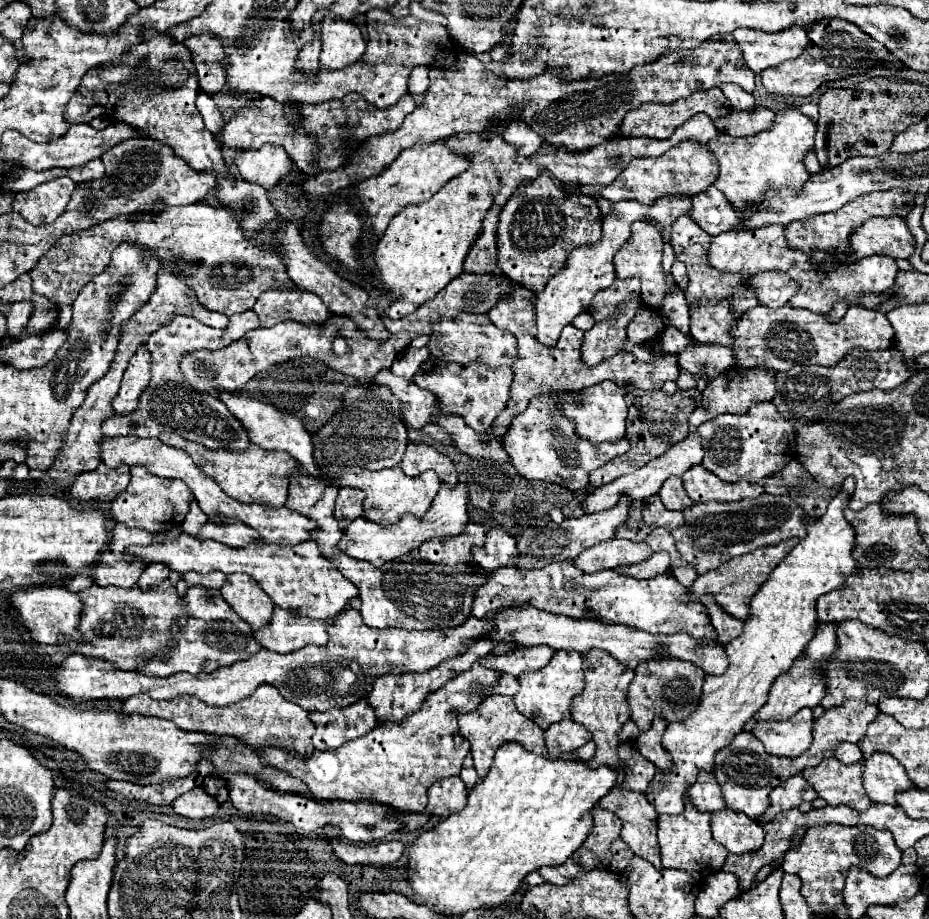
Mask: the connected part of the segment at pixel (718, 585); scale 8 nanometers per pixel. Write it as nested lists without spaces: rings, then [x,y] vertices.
[[[790,539],[790,541],[782,541],[778,545],[768,545],[768,547],[756,549],[748,555],[742,555],[742,557],[734,557],[732,561],[724,563],[720,569],[714,569],[714,571],[700,575],[694,581],[694,585],[688,589],[688,597],[702,599],[704,595],[712,595],[720,607],[724,607],[736,619],[744,621],[748,617],[748,611],[750,611],[750,599],[758,593],[762,583],[770,577],[772,569],[794,549],[796,543],[798,543],[798,539]]]

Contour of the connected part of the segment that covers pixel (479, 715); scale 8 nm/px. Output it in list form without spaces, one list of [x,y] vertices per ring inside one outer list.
[[[492,695],[492,697],[486,697],[478,709],[474,709],[472,713],[466,713],[466,715],[460,715],[458,717],[458,725],[460,725],[460,733],[464,739],[470,741],[472,745],[472,755],[474,755],[474,767],[478,771],[480,777],[486,777],[488,775],[488,769],[492,765],[492,759],[494,759],[494,753],[500,745],[504,743],[520,743],[526,751],[530,753],[536,753],[536,755],[546,755],[546,741],[544,741],[544,729],[540,729],[532,719],[524,717],[512,697],[502,697],[502,695]]]

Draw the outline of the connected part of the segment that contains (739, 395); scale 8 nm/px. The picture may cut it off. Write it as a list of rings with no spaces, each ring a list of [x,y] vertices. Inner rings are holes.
[[[732,367],[728,369],[728,373],[718,375],[716,379],[712,379],[706,389],[702,391],[702,399],[696,403],[694,413],[688,419],[690,425],[690,433],[696,433],[698,425],[704,421],[710,421],[722,413],[734,413],[734,415],[744,415],[752,403],[758,401],[772,401],[776,395],[776,371],[768,369],[768,367],[752,367],[752,369],[740,369],[740,367]]]

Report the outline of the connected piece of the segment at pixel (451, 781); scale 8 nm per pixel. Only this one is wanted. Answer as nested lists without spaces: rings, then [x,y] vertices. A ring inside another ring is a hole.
[[[459,776],[448,777],[436,781],[428,789],[428,804],[424,813],[432,817],[448,817],[463,809],[467,803],[468,790]]]

